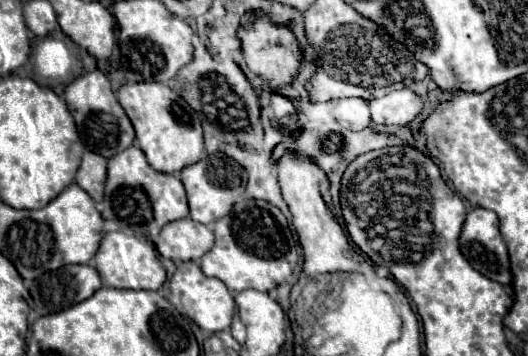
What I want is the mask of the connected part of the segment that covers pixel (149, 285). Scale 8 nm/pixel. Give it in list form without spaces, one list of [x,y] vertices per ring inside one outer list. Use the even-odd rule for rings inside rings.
[[[113,231],[113,233],[105,233],[97,255],[93,257],[91,263],[99,275],[105,287],[117,287],[117,289],[161,289],[161,285],[165,283],[165,267],[161,265],[159,257],[157,257],[157,249],[147,243],[137,239],[135,235],[127,235],[121,231]]]

